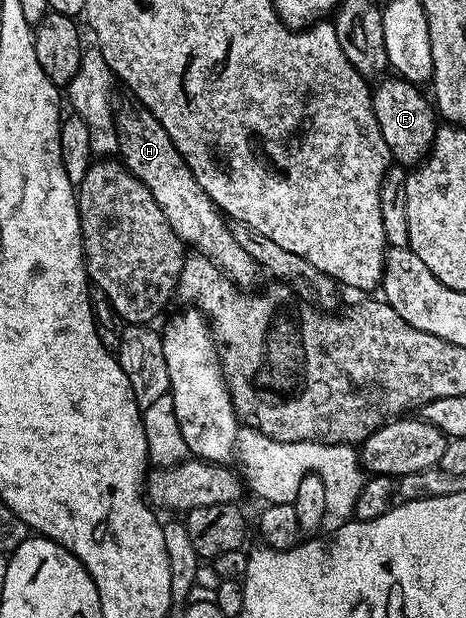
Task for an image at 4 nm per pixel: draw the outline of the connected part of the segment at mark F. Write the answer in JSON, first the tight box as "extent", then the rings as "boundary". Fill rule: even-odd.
{"extent":[372,76,440,168],"boundary":[[[399,76],[383,77],[372,90],[374,119],[378,121],[391,159],[407,168],[417,166],[430,153],[430,145],[434,143],[434,134],[440,125],[431,99],[418,90],[421,89],[415,83]]]}

